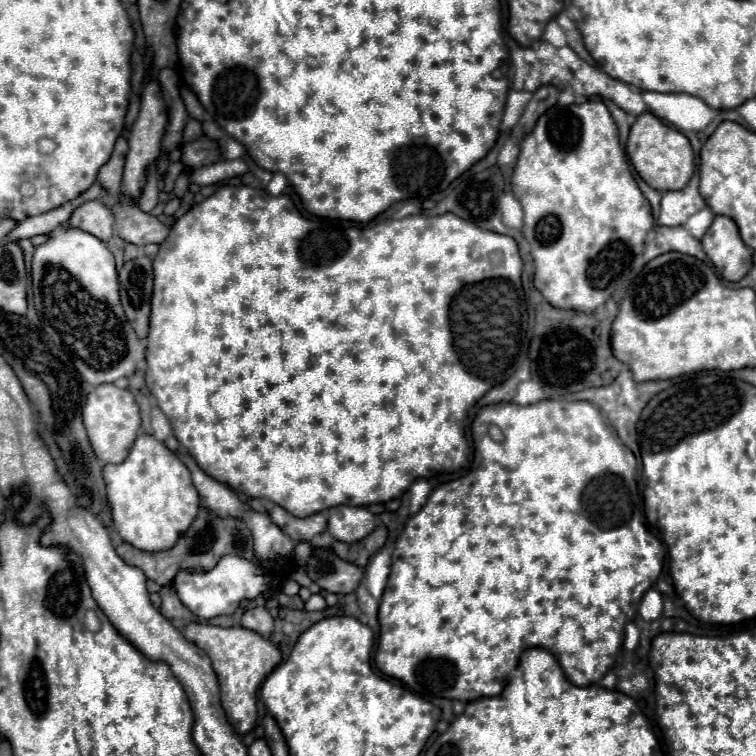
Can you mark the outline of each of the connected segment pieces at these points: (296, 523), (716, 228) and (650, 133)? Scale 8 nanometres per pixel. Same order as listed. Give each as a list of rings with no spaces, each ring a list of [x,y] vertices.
[[[276,505],[268,515],[294,541],[310,541],[312,537],[324,533],[326,527],[328,527],[328,519],[326,519],[324,513],[316,513],[312,517],[300,519],[300,517],[294,517],[286,509],[282,509],[282,507]]]
[[[714,217],[714,223],[702,239],[702,249],[730,283],[740,281],[752,269],[754,251],[744,245],[740,231],[730,217]]]
[[[652,113],[638,115],[636,123],[630,127],[630,137],[626,143],[626,153],[638,171],[638,175],[658,191],[684,189],[694,173],[694,153],[690,141],[678,129],[662,123]]]

